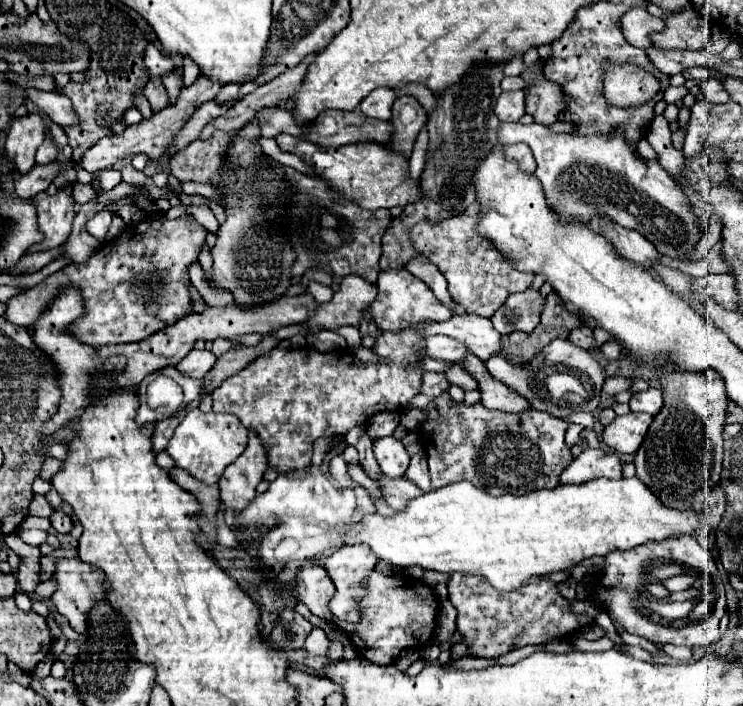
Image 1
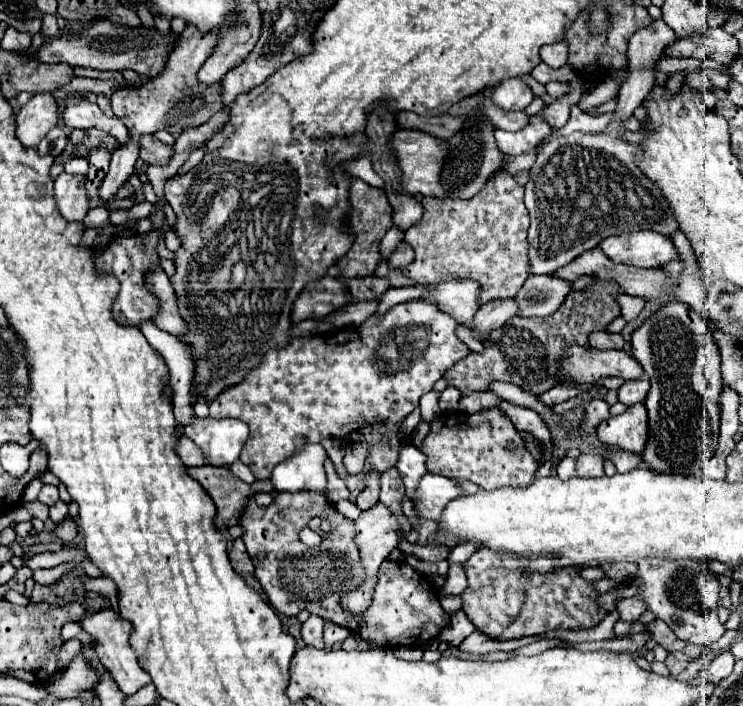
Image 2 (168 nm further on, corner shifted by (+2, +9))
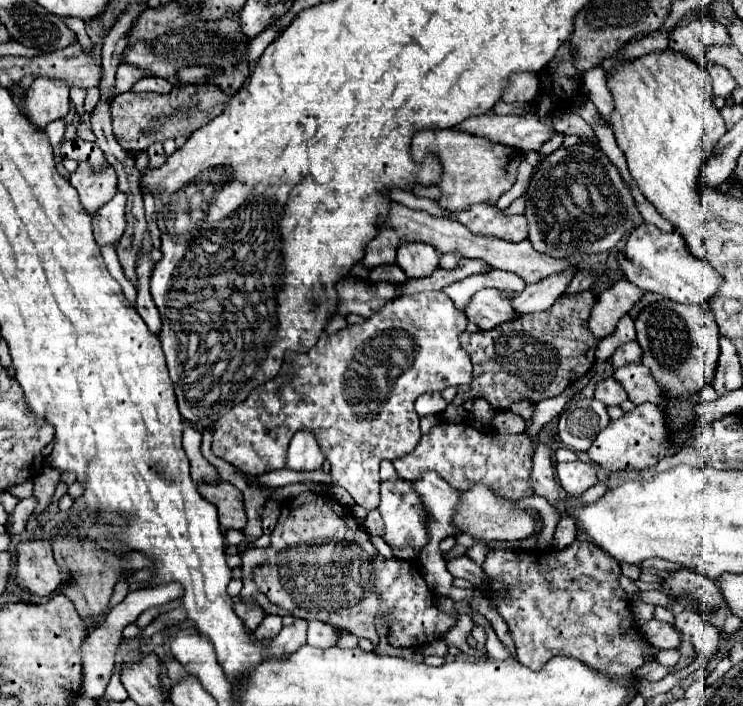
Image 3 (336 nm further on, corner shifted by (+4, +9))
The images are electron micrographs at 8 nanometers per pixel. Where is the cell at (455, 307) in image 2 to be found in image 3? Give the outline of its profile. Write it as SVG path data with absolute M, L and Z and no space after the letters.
M480 289L478 293L472 295L464 309L468 321L472 321L476 327L482 331L488 331L504 321L516 319L518 315L514 313L510 301L500 295L498 289Z

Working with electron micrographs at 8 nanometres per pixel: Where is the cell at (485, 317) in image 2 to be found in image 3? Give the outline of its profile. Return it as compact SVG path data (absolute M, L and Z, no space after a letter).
M558 273L556 277L548 277L546 281L540 281L536 285L528 285L522 293L518 293L512 299L512 307L518 315L532 313L532 311L544 311L550 307L562 293L564 285L572 279L572 273Z

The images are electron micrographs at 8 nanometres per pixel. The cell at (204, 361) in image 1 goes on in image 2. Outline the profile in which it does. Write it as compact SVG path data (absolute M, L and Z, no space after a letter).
M142 321L140 331L148 339L148 343L166 359L170 369L170 387L174 393L174 415L180 427L190 425L194 421L194 409L190 403L190 385L194 379L194 359L190 349L178 341L178 337L160 331L152 321Z

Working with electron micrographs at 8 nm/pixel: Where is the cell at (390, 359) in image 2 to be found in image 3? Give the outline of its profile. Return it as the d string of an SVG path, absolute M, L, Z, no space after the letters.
M426 291L388 301L360 325L350 325L334 335L322 333L318 347L314 345L308 353L288 351L284 365L274 379L256 385L246 401L234 405L226 415L216 419L212 453L244 473L262 475L266 471L282 469L288 443L296 431L310 431L316 435L324 457L332 465L330 475L334 485L344 487L360 507L376 507L380 501L380 461L394 461L412 453L422 437L418 427L420 417L414 411L416 397L440 391L448 385L464 385L472 381L472 361L458 339L466 325L468 319L456 309L452 299L442 291Z

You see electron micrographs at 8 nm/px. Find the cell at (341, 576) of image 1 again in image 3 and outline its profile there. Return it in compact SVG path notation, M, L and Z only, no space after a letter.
M404 479L382 481L378 511L384 519L382 539L392 549L416 549L420 551L428 533L424 533L424 517L420 517L420 501L412 493L412 485Z

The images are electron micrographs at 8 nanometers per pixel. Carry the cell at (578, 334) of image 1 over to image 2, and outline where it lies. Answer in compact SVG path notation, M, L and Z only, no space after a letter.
M598 331L598 333L592 333L588 339L594 349L622 349L624 347L624 337L620 333Z

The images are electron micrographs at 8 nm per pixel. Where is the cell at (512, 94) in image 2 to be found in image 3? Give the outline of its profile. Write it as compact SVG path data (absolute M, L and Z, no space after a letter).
M518 73L512 75L512 81L508 85L508 89L502 95L502 101L506 103L514 103L514 101L532 101L534 95L538 91L538 77L534 73Z

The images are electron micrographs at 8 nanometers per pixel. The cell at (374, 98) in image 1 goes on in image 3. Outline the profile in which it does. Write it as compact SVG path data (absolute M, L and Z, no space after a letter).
M408 241L398 247L396 265L408 277L426 277L436 269L438 253L432 245L420 241Z

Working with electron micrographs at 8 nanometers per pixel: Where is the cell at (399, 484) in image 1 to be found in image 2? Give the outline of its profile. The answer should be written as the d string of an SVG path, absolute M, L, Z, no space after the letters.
M428 473L420 481L420 487L416 489L416 493L418 493L418 501L414 501L416 511L420 513L420 517L432 519L432 521L438 521L448 501L452 501L454 497L466 495L456 485L456 481L446 479L442 475L432 475L432 473Z

